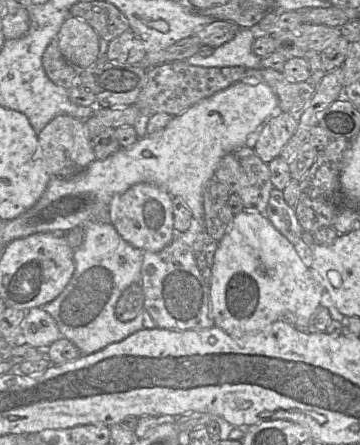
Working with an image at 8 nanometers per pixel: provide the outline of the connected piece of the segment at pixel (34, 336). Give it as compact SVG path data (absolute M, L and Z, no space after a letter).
M42 307L27 310L22 323L21 342L38 349L47 349L61 337L55 320Z

